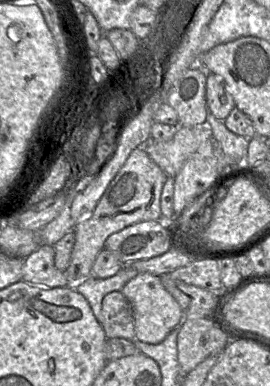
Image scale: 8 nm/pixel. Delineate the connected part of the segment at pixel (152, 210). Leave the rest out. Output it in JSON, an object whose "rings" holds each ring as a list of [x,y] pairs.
{"rings":[[[144,145],[138,146],[130,153],[124,165],[120,168],[116,176],[107,186],[95,209],[93,210],[92,215],[76,224],[73,229],[75,234],[75,243],[71,253],[69,265],[65,270],[68,284],[76,284],[83,281],[87,277],[91,277],[90,274],[93,263],[99,252],[104,248],[106,239],[111,234],[116,233],[134,223],[149,220],[159,220],[161,218],[162,213],[160,207],[160,198],[167,177],[168,176],[164,173],[164,171],[145,152]]]}

